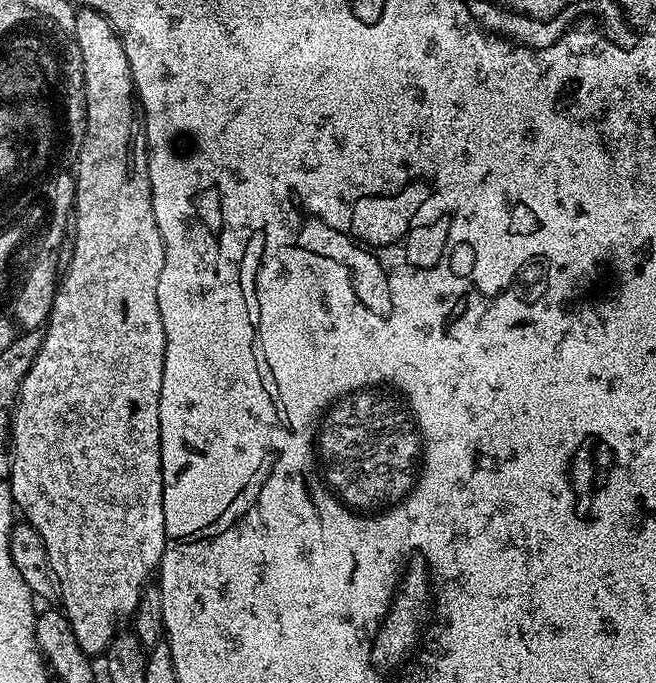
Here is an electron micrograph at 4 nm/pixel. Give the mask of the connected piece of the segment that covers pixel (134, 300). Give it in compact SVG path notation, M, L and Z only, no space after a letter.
M80 8L74 18L74 30L71 32L72 39L75 40L78 50L82 54L82 70L84 71L84 81L86 82L86 130L84 131L84 140L79 144L80 156L77 157L74 165L74 175L76 177L76 202L74 205L74 232L76 228L76 237L72 240L72 257L68 260L68 269L61 275L58 280L54 306L48 315L48 323L43 329L44 341L42 350L38 350L38 358L34 358L34 366L26 374L26 378L20 387L20 395L14 405L14 411L10 416L10 451L12 453L12 475L10 477L10 487L12 490L12 502L17 509L24 511L23 519L38 534L44 543L48 565L52 571L52 579L56 581L59 599L64 599L62 611L68 617L69 626L72 628L74 638L77 639L77 646L89 658L96 658L96 655L107 653L108 647L112 645L112 639L117 636L120 623L127 621L136 615L136 607L142 598L144 589L149 587L151 578L160 567L160 559L164 553L164 543L166 542L166 518L164 517L164 483L162 482L162 454L160 453L160 423L158 422L158 402L162 394L162 370L164 369L164 331L162 330L162 318L158 310L158 274L162 274L162 262L164 261L164 247L162 246L162 234L156 225L154 218L154 206L152 205L152 187L146 182L140 184L128 184L128 175L132 172L132 164L128 161L128 147L132 144L132 104L134 108L134 85L132 75L130 74L130 62L126 62L126 50L122 50L122 42L118 34L110 26L107 19L102 14L98 14L92 8Z

